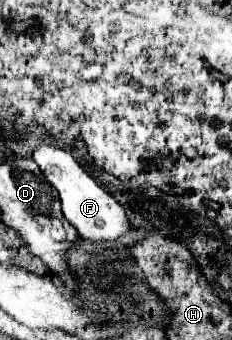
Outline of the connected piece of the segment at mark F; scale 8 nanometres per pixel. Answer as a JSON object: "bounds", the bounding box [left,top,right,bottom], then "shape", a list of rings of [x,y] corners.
{"bounds":[33,144,131,242],"shape":[[[41,144],[33,152],[33,160],[39,164],[41,172],[47,176],[51,186],[57,188],[63,202],[63,214],[77,228],[81,238],[89,242],[115,242],[131,230],[125,208],[77,164],[71,152],[55,148],[51,144]]]}

